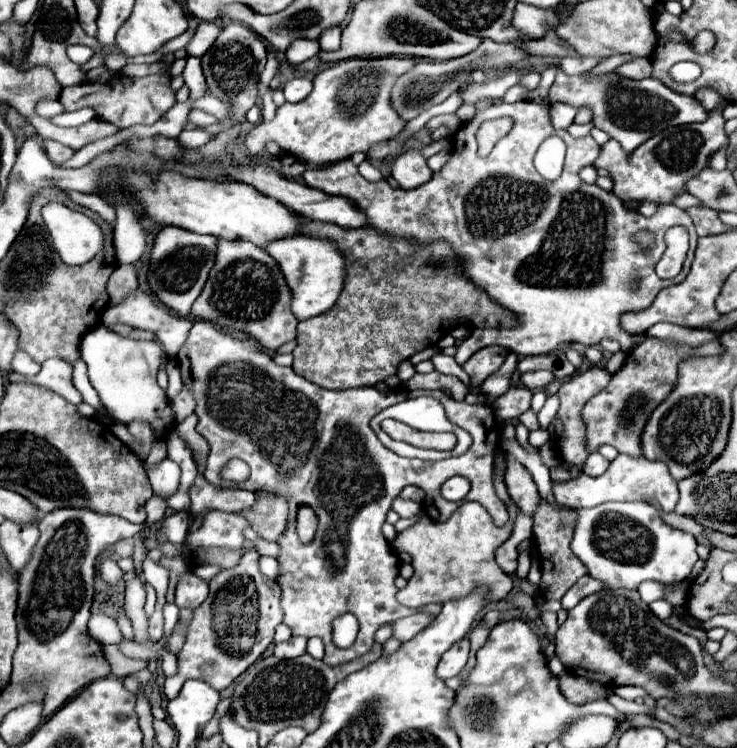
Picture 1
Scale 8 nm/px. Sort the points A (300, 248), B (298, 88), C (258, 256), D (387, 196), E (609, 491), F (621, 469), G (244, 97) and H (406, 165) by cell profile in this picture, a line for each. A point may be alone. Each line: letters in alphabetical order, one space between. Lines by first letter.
A
B
C
D
E F
G
H

